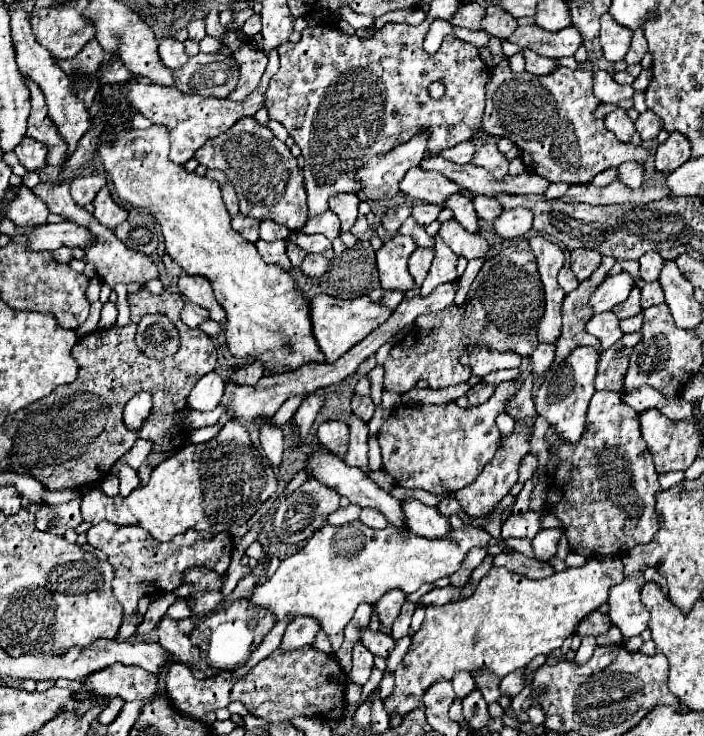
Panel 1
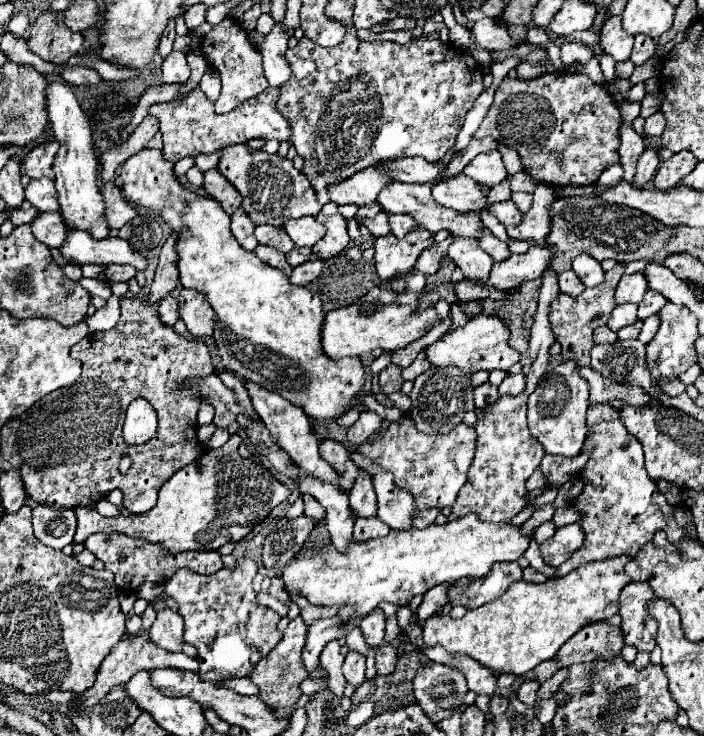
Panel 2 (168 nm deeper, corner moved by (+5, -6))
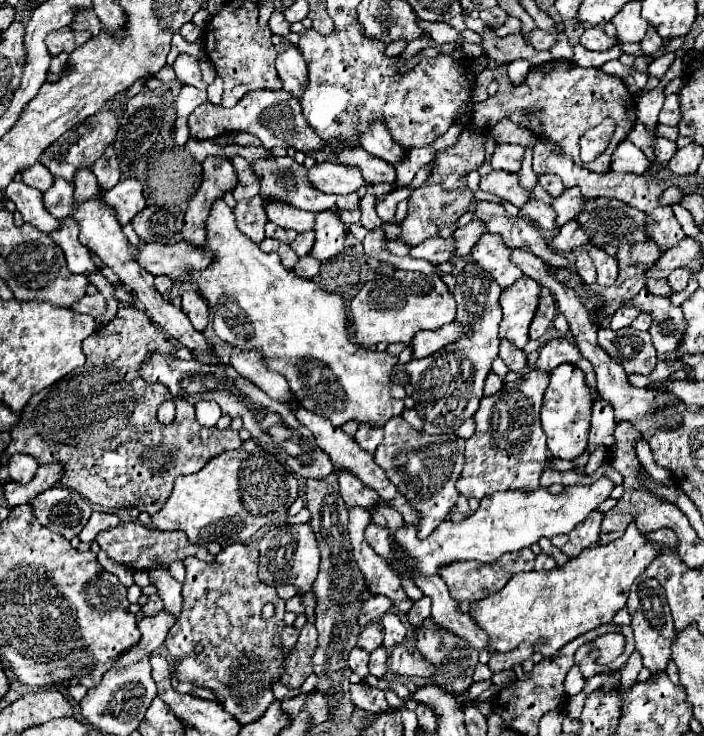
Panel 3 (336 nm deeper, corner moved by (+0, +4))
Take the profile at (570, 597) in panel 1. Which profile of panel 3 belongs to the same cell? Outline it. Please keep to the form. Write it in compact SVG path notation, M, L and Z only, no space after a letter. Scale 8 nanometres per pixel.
M632 524L622 538L610 544L590 546L560 568L512 576L500 592L472 604L470 614L488 634L490 648L510 652L520 642L530 642L536 652L552 656L584 632L610 624L614 614L626 606L632 582L642 576L658 552L660 546L648 542L636 524Z

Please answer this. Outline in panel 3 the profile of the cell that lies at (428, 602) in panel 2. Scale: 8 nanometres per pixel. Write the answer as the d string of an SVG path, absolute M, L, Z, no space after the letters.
M424 596L424 598L420 598L418 602L414 602L406 616L408 616L408 624L410 624L412 628L418 628L420 622L430 616L430 598Z

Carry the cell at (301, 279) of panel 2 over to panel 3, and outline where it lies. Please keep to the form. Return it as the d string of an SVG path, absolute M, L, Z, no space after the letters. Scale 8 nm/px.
M302 256L300 260L298 260L298 264L294 266L294 272L300 276L300 278L314 278L316 274L318 274L318 270L320 270L320 262L316 260L316 258L312 258L312 256Z

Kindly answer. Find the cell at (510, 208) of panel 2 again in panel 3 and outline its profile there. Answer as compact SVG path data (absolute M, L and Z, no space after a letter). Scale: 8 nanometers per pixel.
M530 200L528 204L524 204L524 208L520 210L522 216L534 220L536 224L540 224L542 230L554 230L556 226L556 212L552 210L552 206L538 202L538 200Z

